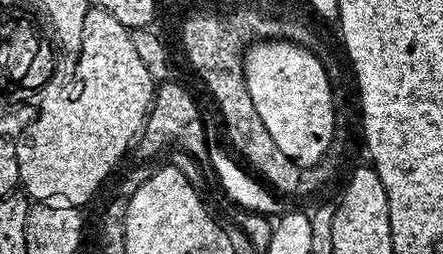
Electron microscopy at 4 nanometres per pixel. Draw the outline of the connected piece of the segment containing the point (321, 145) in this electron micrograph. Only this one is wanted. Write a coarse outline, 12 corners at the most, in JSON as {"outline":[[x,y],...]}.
{"outline":[[286,40],[252,44],[249,94],[271,139],[315,164],[337,133],[323,63]]}

